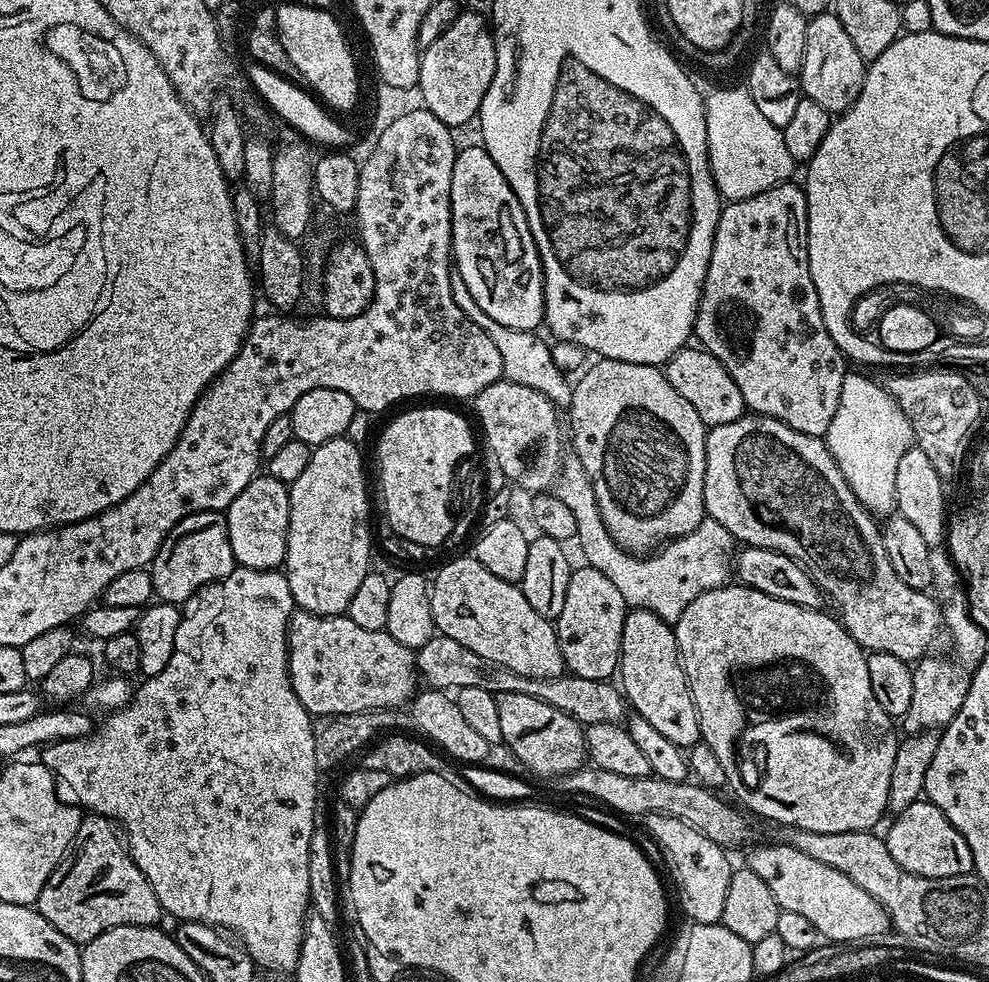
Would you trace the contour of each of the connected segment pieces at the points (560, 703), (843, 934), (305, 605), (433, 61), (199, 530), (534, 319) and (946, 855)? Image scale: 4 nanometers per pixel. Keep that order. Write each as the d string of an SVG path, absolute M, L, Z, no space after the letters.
M432 636L426 646L416 652L416 667L429 689L455 690L462 686L478 686L491 692L513 692L514 694L530 694L530 698L538 698L566 714L570 714L585 726L598 722L620 724L626 716L626 701L623 691L615 683L594 678L578 678L571 674L554 678L530 678L522 674L514 674L506 666L498 662L490 662L482 658L482 654L474 654L474 650L466 650L462 642L454 642L454 638Z
M783 842L760 844L748 852L746 866L766 882L778 906L786 912L803 914L828 942L868 942L883 937L889 931L890 921L886 910L858 882L850 882L842 870L802 854L794 846Z
M344 436L334 438L325 444L318 444L312 448L312 457L310 466L306 466L306 471L290 485L289 494L289 530L288 530L288 548L285 550L283 567L286 569L286 575L290 582L290 594L294 598L297 609L302 612L309 612L315 616L343 616L350 606L350 598L354 598L354 593L358 591L358 585L362 578L370 570L368 564L372 560L372 540L374 544L374 532L368 529L368 484L364 481L364 460L360 457L360 448L354 441L348 440Z
M461 10L458 18L430 42L430 46L420 53L420 83L418 93L423 107L427 108L438 122L448 128L459 130L463 124L477 119L482 106L482 98L486 98L486 90L490 90L490 82L494 78L494 38L487 19L484 20L476 12Z
M192 512L168 531L150 565L152 590L157 601L182 606L202 586L225 580L237 567L227 534L224 512Z
M479 143L469 148L461 147L456 153L454 178L450 182L450 202L454 272L466 282L475 302L501 326L526 332L541 327L544 324L544 271L536 243L530 234L522 202L518 202L518 194L510 190L510 182L502 178L502 170L498 170L494 158L490 158L490 154Z
M927 798L915 800L906 810L895 813L892 825L888 828L888 836L883 837L884 845L890 850L890 858L902 866L910 874L918 874L922 878L954 878L967 876L973 871L972 851L966 846L966 838L950 826L946 814L938 810Z

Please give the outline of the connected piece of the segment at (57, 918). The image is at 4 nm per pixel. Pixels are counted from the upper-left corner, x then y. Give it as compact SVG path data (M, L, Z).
M88 814L81 819L78 826L78 834L74 838L68 854L55 870L50 874L46 886L42 886L42 894L34 905L40 912L66 938L70 938L78 946L88 944L98 934L102 934L111 928L118 926L156 926L161 923L162 909L150 882L146 882L146 874L138 870L138 866L132 861L131 851L126 847L125 841L118 835L113 821L106 816Z

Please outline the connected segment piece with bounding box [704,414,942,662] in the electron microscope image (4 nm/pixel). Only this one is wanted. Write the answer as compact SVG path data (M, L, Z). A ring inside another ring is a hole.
M745 414L734 422L708 428L704 511L729 531L733 541L786 554L786 558L802 565L830 604L832 600L835 615L861 648L869 653L892 654L907 662L929 655L928 647L942 632L941 605L937 601L935 604L927 591L906 586L894 574L894 566L886 558L881 525L858 502L821 437L802 434L802 430L794 430L778 418L759 414Z

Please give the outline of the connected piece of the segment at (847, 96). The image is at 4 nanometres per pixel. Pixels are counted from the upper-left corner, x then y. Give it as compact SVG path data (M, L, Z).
M825 10L808 17L806 26L806 50L802 53L802 66L798 79L803 95L819 102L826 111L839 114L858 98L864 85L866 62L854 47L854 41L846 34L842 22L838 22L835 11Z

